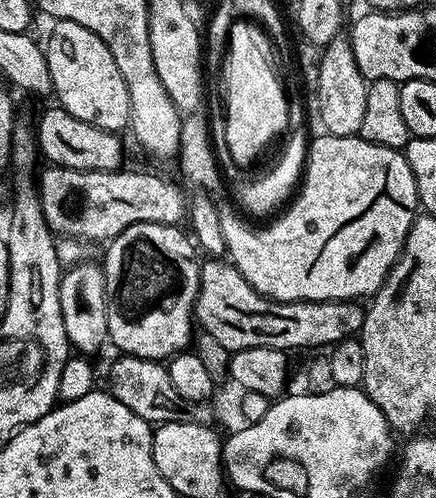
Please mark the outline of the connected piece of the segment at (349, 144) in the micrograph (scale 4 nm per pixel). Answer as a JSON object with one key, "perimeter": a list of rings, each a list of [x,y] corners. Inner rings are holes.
{"perimeter":[[[320,134],[316,141],[311,141],[307,149],[307,161],[298,191],[291,203],[279,213],[281,216],[277,220],[259,228],[239,211],[231,212],[224,206],[220,208],[220,221],[222,238],[226,238],[228,247],[227,259],[238,270],[238,274],[242,274],[242,278],[246,278],[246,282],[250,282],[250,286],[258,290],[260,296],[282,302],[360,302],[363,301],[363,296],[375,296],[377,290],[384,285],[388,271],[396,265],[396,259],[404,249],[406,234],[410,234],[410,226],[415,222],[419,208],[420,195],[414,170],[410,170],[403,151],[366,142],[358,134]]]}

